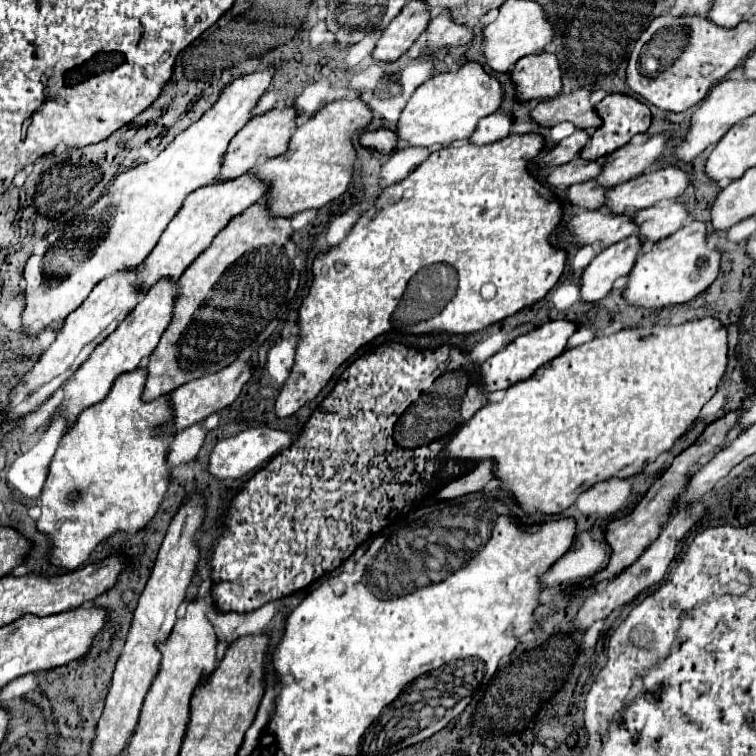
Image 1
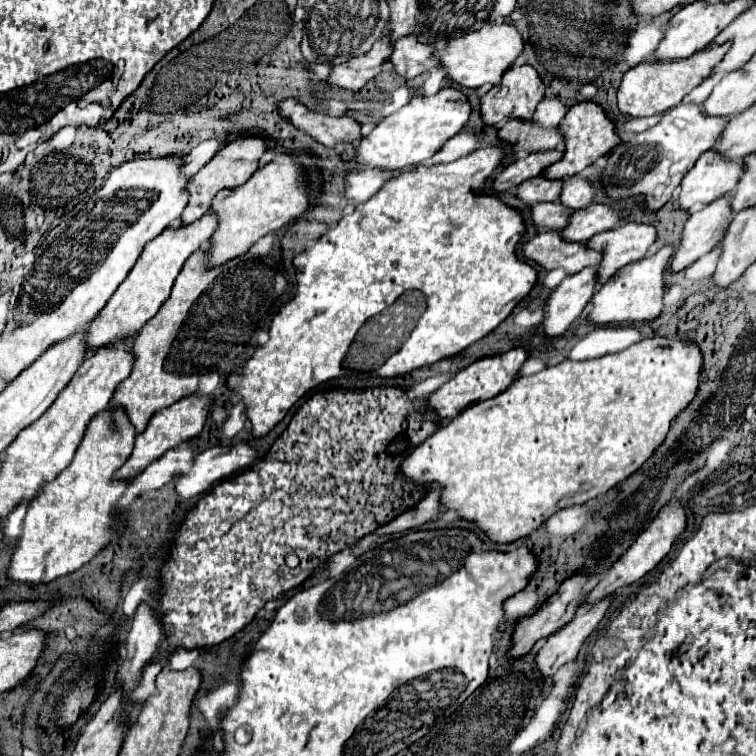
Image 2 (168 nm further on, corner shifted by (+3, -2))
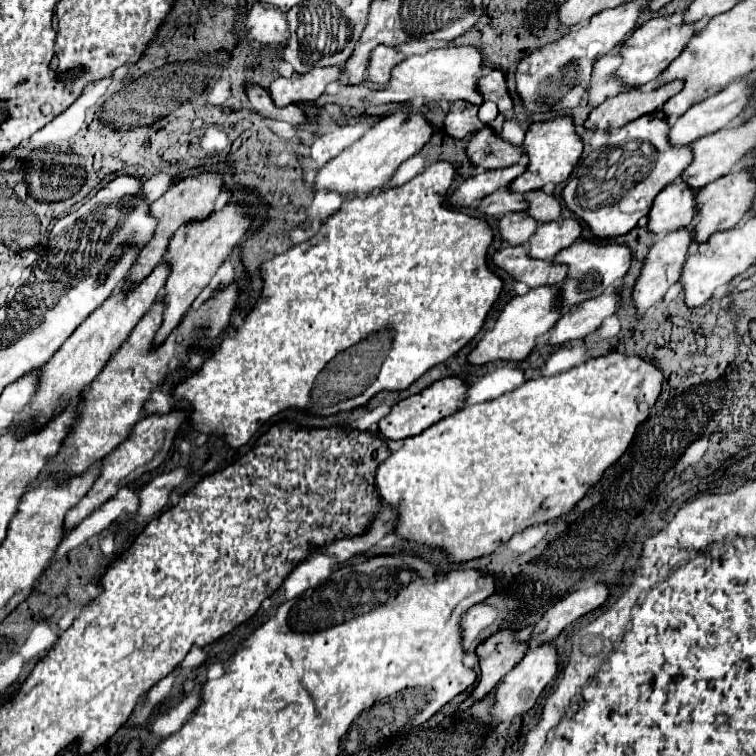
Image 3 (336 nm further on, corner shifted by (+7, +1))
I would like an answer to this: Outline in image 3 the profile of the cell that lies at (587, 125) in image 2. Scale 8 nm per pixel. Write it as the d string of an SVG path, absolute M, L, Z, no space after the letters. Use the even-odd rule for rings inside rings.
M561 115L551 121L533 123L527 129L523 147L525 147L525 155L529 159L527 161L529 165L527 165L527 171L511 183L511 189L519 191L519 193L539 189L549 183L555 183L555 185L563 183L567 179L567 175L571 175L571 171L579 165L579 159L583 155L583 139L575 129L573 115Z

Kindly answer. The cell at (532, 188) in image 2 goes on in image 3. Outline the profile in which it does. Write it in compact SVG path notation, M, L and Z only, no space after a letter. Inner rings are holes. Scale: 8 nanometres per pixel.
M511 187L499 189L483 199L479 205L479 215L505 215L509 211L525 211L527 199L523 193L511 191Z

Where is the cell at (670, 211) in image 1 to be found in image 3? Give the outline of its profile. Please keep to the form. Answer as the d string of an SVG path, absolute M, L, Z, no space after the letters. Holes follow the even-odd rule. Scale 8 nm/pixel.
M587 239L587 241L577 241L573 243L571 247L565 247L553 261L555 263L565 263L569 265L569 275L567 279L563 281L561 289L559 289L559 297L563 301L563 305L577 305L577 303L583 303L585 299L593 297L593 295L599 295L603 291L607 291L607 287L615 285L621 281L621 277L629 271L631 267L631 249L627 245L617 245L617 243L609 243L609 241L603 241L599 243L599 239ZM585 281L593 281L593 289L585 289Z

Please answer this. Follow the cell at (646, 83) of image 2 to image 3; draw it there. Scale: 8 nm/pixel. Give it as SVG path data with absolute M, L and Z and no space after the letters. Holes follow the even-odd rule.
M675 79L675 83L665 83L657 89L641 89L631 87L631 91L621 91L615 97L605 99L599 107L591 111L585 121L589 129L619 129L629 121L639 119L645 113L653 113L663 107L677 91L683 87L683 79Z

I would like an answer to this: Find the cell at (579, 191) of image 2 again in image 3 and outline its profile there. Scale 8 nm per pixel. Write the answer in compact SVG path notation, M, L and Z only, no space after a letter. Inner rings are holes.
M535 189L525 193L525 199L531 203L529 207L529 215L535 217L541 223L547 221L555 221L561 217L561 209L563 205L559 203L559 197L555 193L547 193L543 189Z

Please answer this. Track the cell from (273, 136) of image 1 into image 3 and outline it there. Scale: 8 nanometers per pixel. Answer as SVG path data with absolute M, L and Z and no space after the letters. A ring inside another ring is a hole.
M211 171L211 173L201 173L197 177L187 177L181 179L177 183L173 183L167 193L163 193L157 201L151 203L151 213L159 219L159 227L153 235L153 239L147 243L147 247L143 247L141 255L137 257L137 263L131 267L131 275L129 279L143 279L145 275L149 275L155 265L159 263L159 259L163 259L163 251L167 251L167 243L171 241L171 235L185 223L191 219L205 219L207 215L211 215L211 211L215 209L215 201L221 195L221 191L225 189L225 181L223 181L223 173L221 171Z

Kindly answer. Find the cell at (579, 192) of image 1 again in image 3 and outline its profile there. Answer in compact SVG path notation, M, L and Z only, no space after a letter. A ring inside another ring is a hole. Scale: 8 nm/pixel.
M513 211L511 215L503 215L499 221L501 237L515 245L527 243L527 239L531 239L531 235L535 235L539 225L541 223L535 223L535 219L531 219L531 215L527 215L527 211Z

